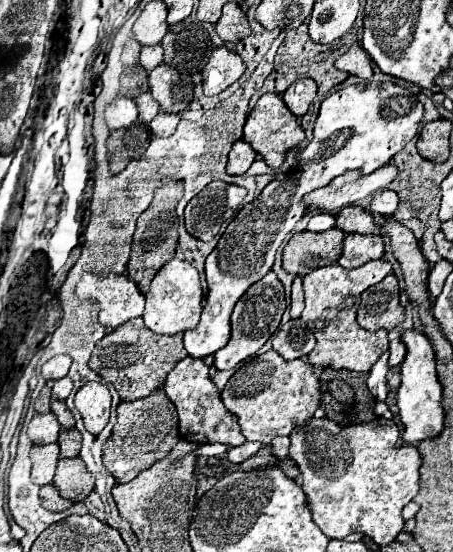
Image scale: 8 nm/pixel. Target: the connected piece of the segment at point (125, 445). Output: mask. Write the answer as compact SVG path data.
M157 389L145 399L119 403L117 423L111 437L103 445L103 465L117 479L117 483L129 483L143 469L151 467L159 459L167 457L175 443L179 441L177 429L177 409L167 399L163 389Z

